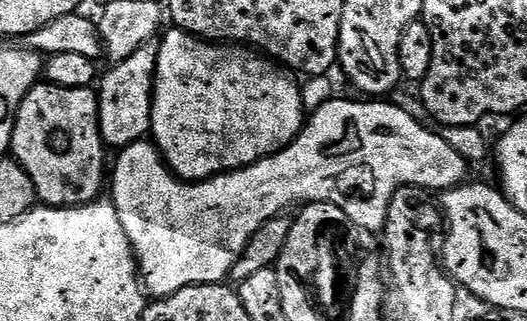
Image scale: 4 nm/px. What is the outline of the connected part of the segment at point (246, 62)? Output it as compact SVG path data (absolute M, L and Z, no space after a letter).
M170 27L165 30L161 34L160 40L157 42L158 46L158 62L156 63L156 71L154 72L154 102L152 103L152 107L150 108L150 131L149 136L152 138L152 144L155 148L158 149L159 156L162 157L163 161L165 161L167 167L170 168L171 172L175 174L181 181L207 181L210 177L219 177L222 173L228 173L231 169L242 169L246 165L251 165L252 163L256 163L260 159L264 159L265 157L271 157L273 153L278 153L283 149L285 145L290 144L291 141L294 140L294 136L296 136L300 130L302 130L303 124L308 116L308 110L305 105L302 104L302 90L300 88L299 82L294 82L295 78L291 76L289 72L281 64L275 63L271 58L263 55L261 52L255 51L250 47L243 47L238 43L215 43L213 41L207 41L203 38L196 37L192 33L186 33L183 29L177 27Z

